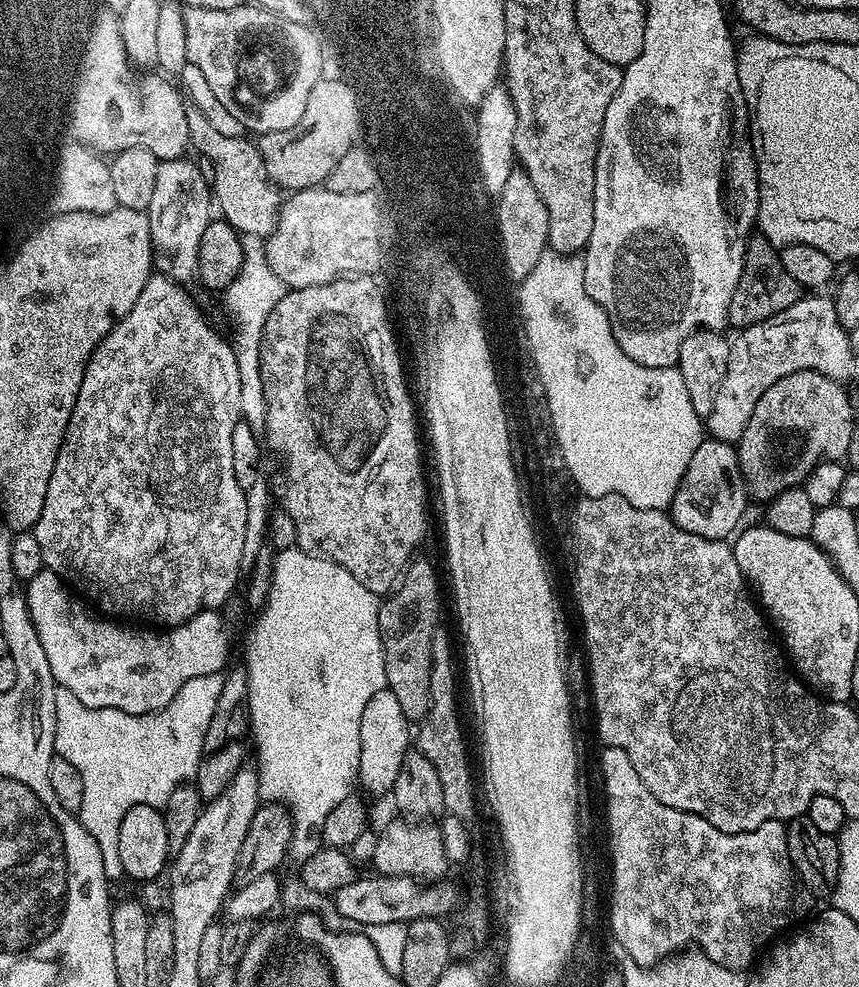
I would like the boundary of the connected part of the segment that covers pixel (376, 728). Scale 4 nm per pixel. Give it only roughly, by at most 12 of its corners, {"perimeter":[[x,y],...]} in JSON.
{"perimeter":[[386,687],[362,710],[359,787],[387,797],[410,721]]}

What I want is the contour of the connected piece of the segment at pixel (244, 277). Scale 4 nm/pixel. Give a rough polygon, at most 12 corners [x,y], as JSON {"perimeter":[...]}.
{"perimeter":[[255,236],[223,289],[236,323],[243,421],[266,422],[260,341],[286,287]]}

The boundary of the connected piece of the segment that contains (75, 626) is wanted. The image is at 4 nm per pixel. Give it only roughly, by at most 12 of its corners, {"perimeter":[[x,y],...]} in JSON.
{"perimeter":[[48,568],[26,581],[59,687],[145,716],[229,667],[228,624],[97,614]]}

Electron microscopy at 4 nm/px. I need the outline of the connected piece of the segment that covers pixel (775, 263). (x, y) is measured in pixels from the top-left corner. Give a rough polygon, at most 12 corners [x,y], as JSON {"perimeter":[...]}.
{"perimeter":[[748,242],[728,324],[749,328],[798,302],[777,248]]}

